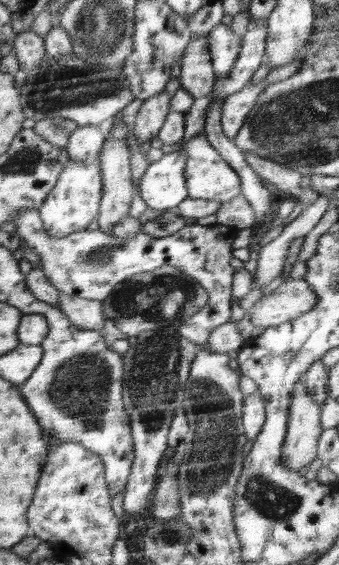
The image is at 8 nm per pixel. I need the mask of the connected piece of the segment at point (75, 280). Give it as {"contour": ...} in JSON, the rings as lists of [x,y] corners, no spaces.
{"contour":[[[24,210],[16,216],[16,231],[22,235],[22,246],[31,247],[39,254],[43,271],[62,293],[82,296],[90,300],[106,300],[120,283],[158,270],[166,264],[181,268],[198,280],[210,292],[211,304],[204,307],[180,328],[180,334],[191,342],[207,346],[216,328],[230,320],[232,310],[232,240],[236,238],[234,227],[224,224],[202,226],[197,222],[168,237],[152,236],[142,230],[136,237],[122,238],[106,233],[104,229],[84,229],[64,238],[50,236],[40,210]]]}

